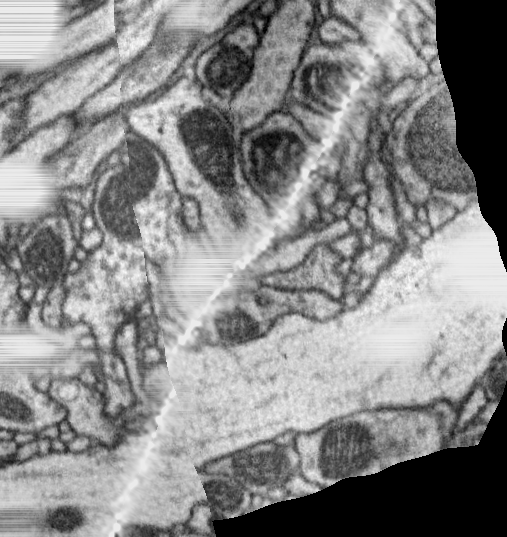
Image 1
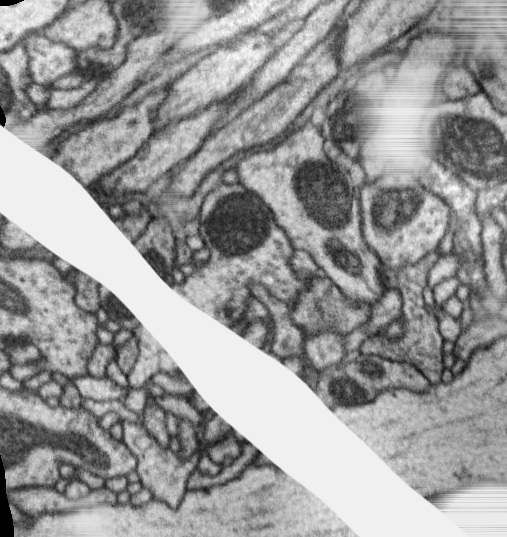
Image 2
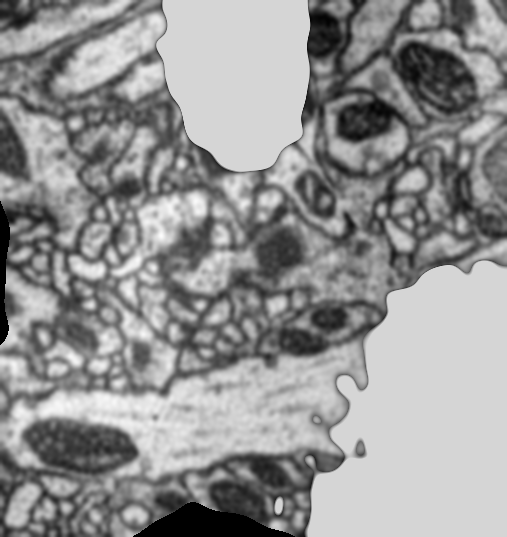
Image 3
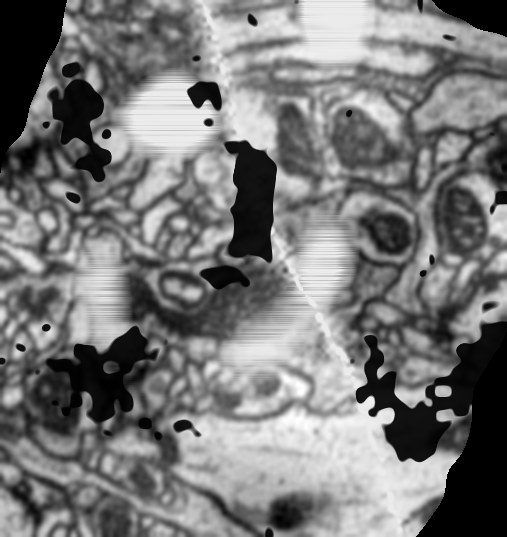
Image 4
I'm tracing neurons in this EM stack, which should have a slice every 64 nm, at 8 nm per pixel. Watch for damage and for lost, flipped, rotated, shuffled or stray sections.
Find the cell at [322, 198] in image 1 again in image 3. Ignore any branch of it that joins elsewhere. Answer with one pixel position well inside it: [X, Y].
[414, 180]

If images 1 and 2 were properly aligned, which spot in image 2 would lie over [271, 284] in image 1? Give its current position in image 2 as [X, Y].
[377, 355]

